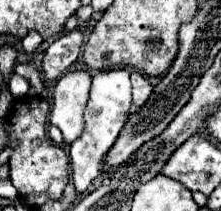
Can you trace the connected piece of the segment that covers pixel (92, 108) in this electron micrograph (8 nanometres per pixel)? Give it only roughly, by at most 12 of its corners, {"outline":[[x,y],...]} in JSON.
{"outline":[[129,70],[93,76],[85,130],[71,144],[85,194],[129,118]]}

